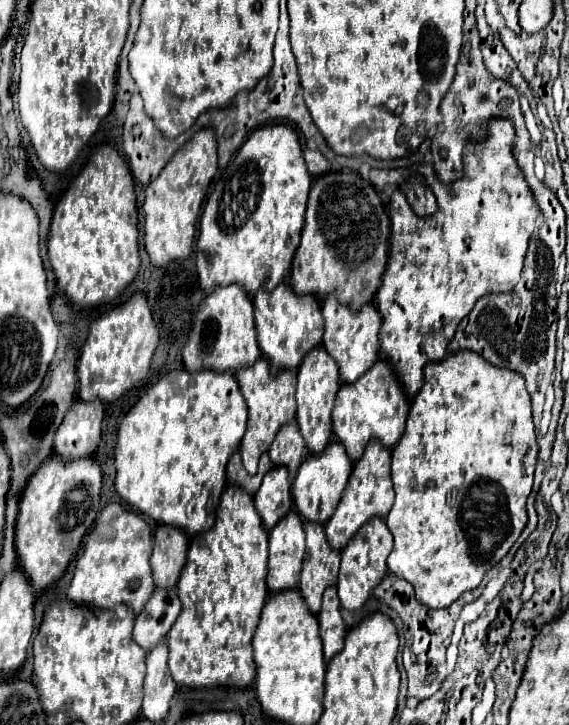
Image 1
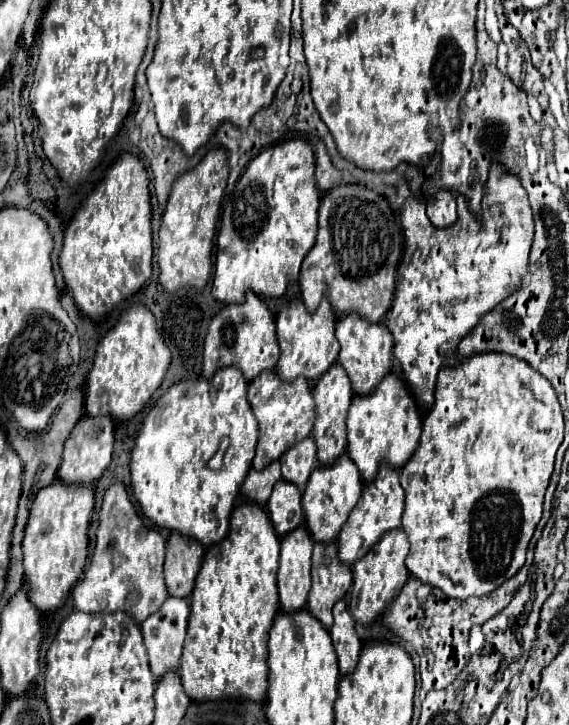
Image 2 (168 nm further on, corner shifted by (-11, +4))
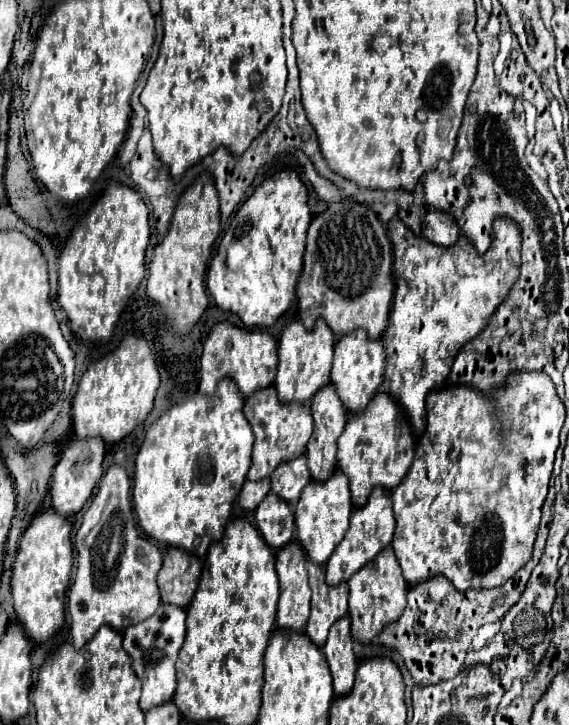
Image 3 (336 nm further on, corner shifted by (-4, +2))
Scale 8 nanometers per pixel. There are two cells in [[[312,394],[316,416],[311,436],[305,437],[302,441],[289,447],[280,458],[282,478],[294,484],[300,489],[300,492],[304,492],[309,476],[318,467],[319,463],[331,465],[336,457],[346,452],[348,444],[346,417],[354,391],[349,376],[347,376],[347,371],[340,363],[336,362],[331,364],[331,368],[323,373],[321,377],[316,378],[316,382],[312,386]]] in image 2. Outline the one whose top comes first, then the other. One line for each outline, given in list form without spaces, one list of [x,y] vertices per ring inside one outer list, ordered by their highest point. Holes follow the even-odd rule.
[[[338,362],[331,364],[331,368],[327,372],[316,378],[316,382],[312,386],[312,394],[316,416],[311,436],[317,447],[317,459],[320,464],[331,465],[336,457],[346,452],[348,444],[346,417],[354,391],[345,368]]]
[[[305,437],[302,441],[289,447],[280,458],[282,478],[294,484],[300,492],[304,492],[306,483],[318,467],[317,447],[313,437]]]

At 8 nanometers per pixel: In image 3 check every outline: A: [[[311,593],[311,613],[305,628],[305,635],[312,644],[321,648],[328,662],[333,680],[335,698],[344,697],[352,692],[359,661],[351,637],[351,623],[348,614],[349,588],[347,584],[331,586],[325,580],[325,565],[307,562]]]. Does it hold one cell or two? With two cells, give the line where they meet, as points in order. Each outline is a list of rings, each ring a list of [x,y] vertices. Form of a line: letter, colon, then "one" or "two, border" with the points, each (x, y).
A: two, border (346, 616), (339, 618), (329, 628), (325, 643), (321, 648)

